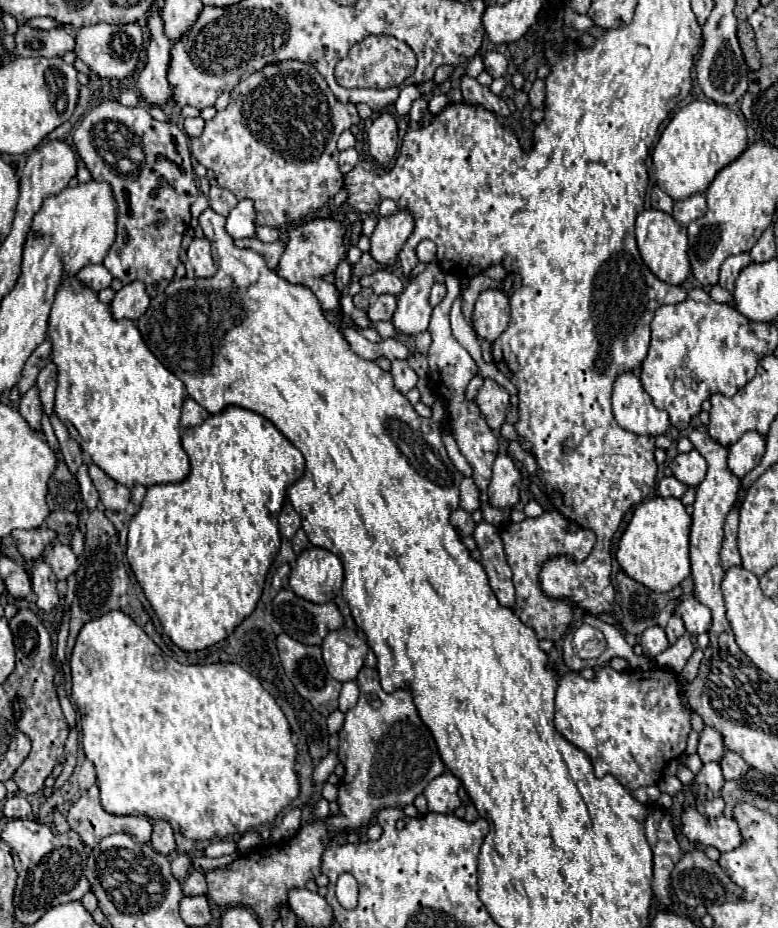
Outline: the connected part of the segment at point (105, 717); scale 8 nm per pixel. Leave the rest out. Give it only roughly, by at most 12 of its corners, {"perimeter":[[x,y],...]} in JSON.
{"perimeter":[[89,620],[71,698],[101,806],[191,840],[299,794],[239,664]]}

